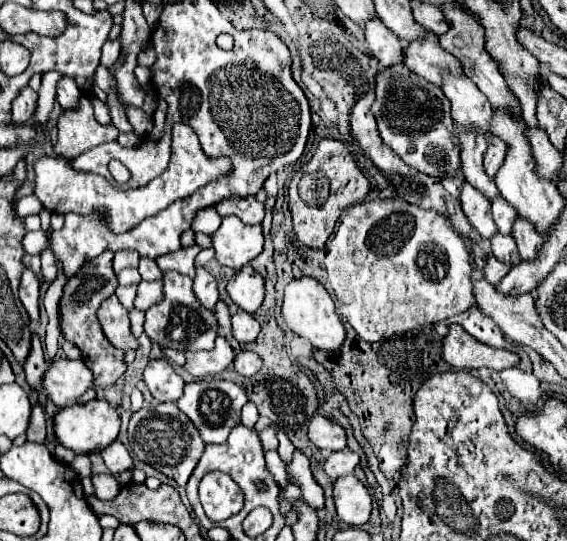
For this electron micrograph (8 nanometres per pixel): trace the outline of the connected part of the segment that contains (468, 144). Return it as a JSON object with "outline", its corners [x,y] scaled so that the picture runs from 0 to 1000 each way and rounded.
{"outline":[[[801,231],[804,238],[804,253],[811,257],[811,272],[815,272],[815,323],[822,327],[822,335],[843,349],[864,375],[871,372],[871,364],[882,364],[878,346],[871,342],[871,331],[864,335],[861,320],[854,316],[854,279],[861,272],[857,257],[843,246],[832,242],[815,242]]]}

